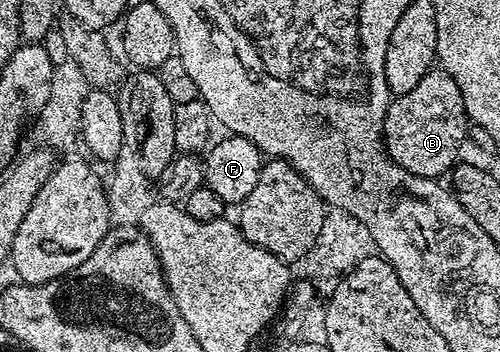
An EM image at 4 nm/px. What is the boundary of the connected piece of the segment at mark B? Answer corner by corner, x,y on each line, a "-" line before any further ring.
433,67
411,91
393,96
388,102
386,119
384,120
384,146
388,157
398,163
406,171
423,177
437,179
444,176
461,160
460,148
464,145
464,136
470,130
466,103
462,103
462,91
458,91
458,83
442,68

